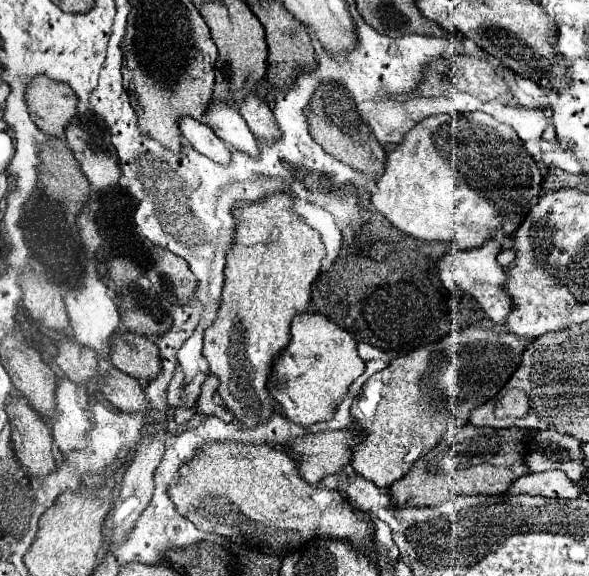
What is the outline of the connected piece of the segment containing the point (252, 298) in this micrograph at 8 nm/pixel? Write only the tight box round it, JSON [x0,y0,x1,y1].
[204,195,324,427]

